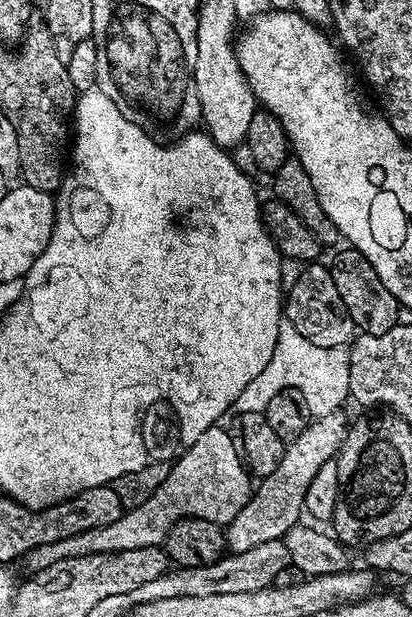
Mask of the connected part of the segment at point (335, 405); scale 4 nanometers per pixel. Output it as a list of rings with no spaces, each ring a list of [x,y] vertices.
[[[280,323],[276,345],[273,346],[273,356],[269,364],[237,398],[234,411],[257,411],[266,413],[269,398],[286,388],[301,390],[301,398],[305,398],[305,406],[312,417],[328,416],[339,412],[343,403],[348,403],[351,391],[349,390],[349,362],[351,354],[347,348],[322,348],[313,346],[309,338],[301,338],[292,324]]]

